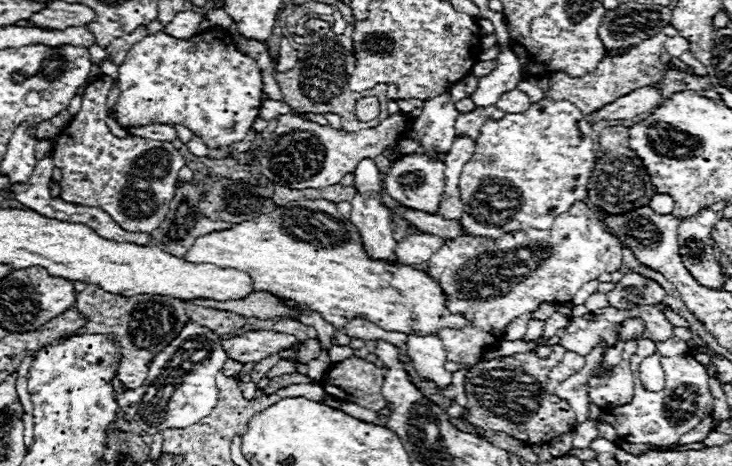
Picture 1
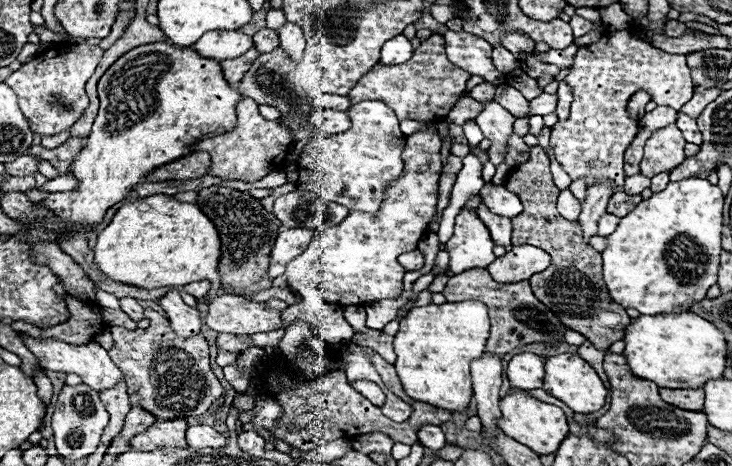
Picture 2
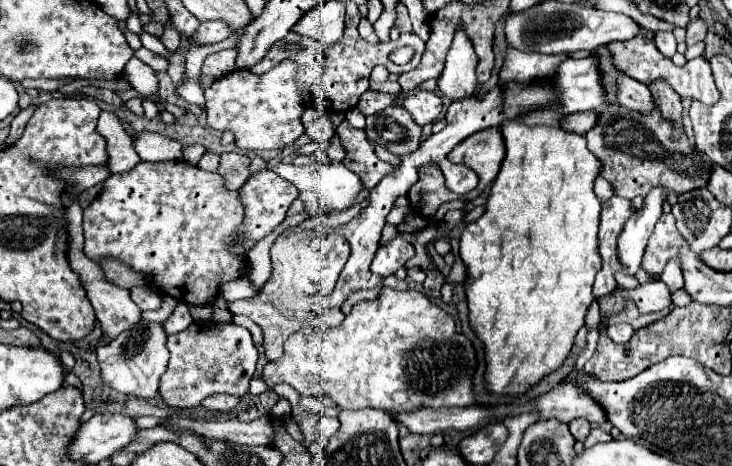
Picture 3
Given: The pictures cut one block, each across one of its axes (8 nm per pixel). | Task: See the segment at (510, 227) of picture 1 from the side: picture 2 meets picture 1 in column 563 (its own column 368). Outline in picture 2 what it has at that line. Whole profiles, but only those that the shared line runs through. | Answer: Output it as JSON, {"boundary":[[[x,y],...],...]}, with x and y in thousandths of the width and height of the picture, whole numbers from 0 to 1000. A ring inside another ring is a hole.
{"boundary":[[[497,215],[475,236],[481,270],[456,292],[434,288],[413,322],[407,339],[407,391],[410,408],[426,412],[445,433],[459,433],[475,451],[516,455],[525,433],[527,403],[541,391],[552,369],[549,322],[555,292],[546,283],[541,245],[519,215]]]}

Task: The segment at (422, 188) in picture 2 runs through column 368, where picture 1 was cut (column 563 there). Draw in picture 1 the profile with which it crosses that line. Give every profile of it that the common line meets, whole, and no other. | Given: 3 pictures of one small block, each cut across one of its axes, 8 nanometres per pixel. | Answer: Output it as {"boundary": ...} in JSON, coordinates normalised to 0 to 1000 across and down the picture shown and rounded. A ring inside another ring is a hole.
{"boundary":[[[795,429],[765,459],[751,494],[710,494],[680,515],[626,506],[609,515],[585,558],[585,588],[601,601],[612,635],[612,665],[645,687],[634,708],[607,704],[598,712],[612,777],[650,781],[708,678],[730,670],[740,648],[779,648],[784,631],[822,584],[850,571],[850,524],[817,472],[817,459]]]}

